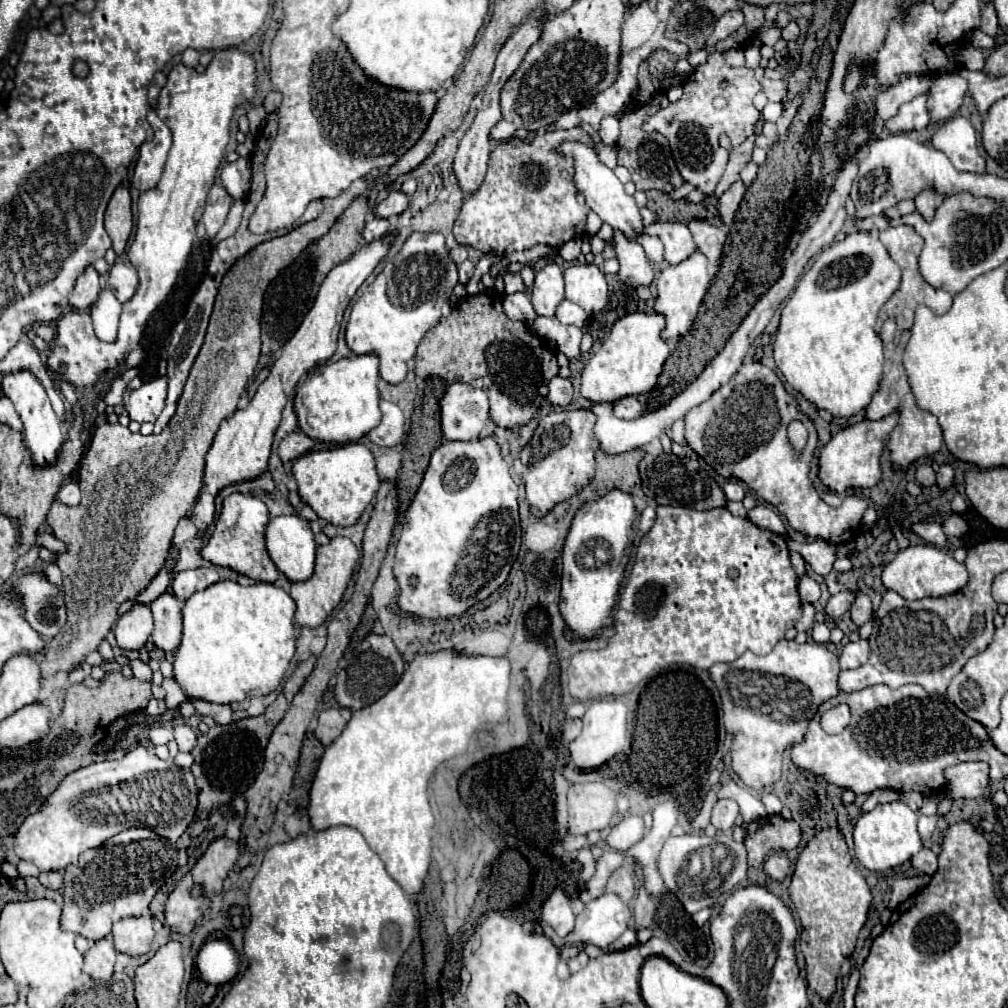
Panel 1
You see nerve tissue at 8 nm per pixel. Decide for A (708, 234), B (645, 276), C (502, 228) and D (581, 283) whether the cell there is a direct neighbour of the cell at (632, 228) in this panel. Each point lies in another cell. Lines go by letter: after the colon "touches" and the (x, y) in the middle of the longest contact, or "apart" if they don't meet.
A: apart
B: touches (621, 231)
C: touches (570, 157)
D: apart

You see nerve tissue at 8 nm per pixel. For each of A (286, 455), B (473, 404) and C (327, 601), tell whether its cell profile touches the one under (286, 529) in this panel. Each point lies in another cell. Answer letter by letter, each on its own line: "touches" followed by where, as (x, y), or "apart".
A: apart
B: apart
C: touches (313, 568)

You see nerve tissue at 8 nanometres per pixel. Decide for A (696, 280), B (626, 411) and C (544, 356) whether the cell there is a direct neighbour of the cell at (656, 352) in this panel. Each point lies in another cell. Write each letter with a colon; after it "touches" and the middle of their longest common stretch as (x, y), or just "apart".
A: touches (663, 328)
B: touches (623, 397)
C: apart

